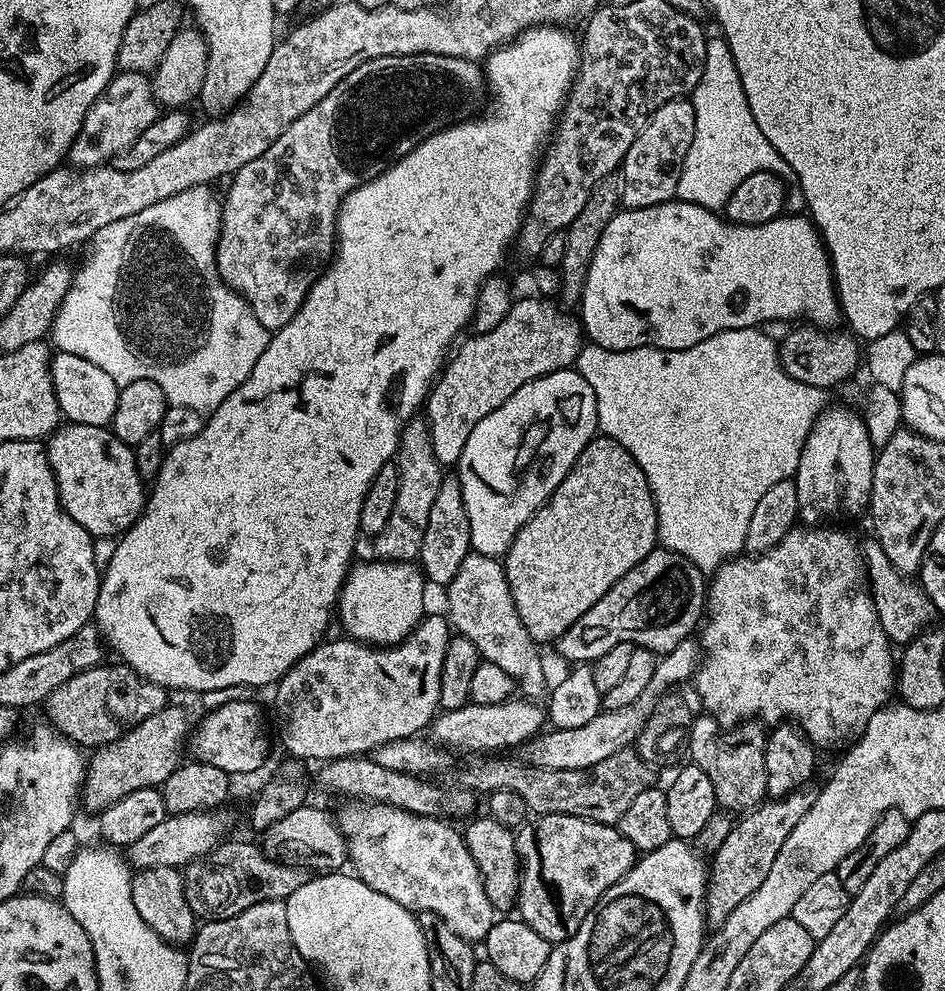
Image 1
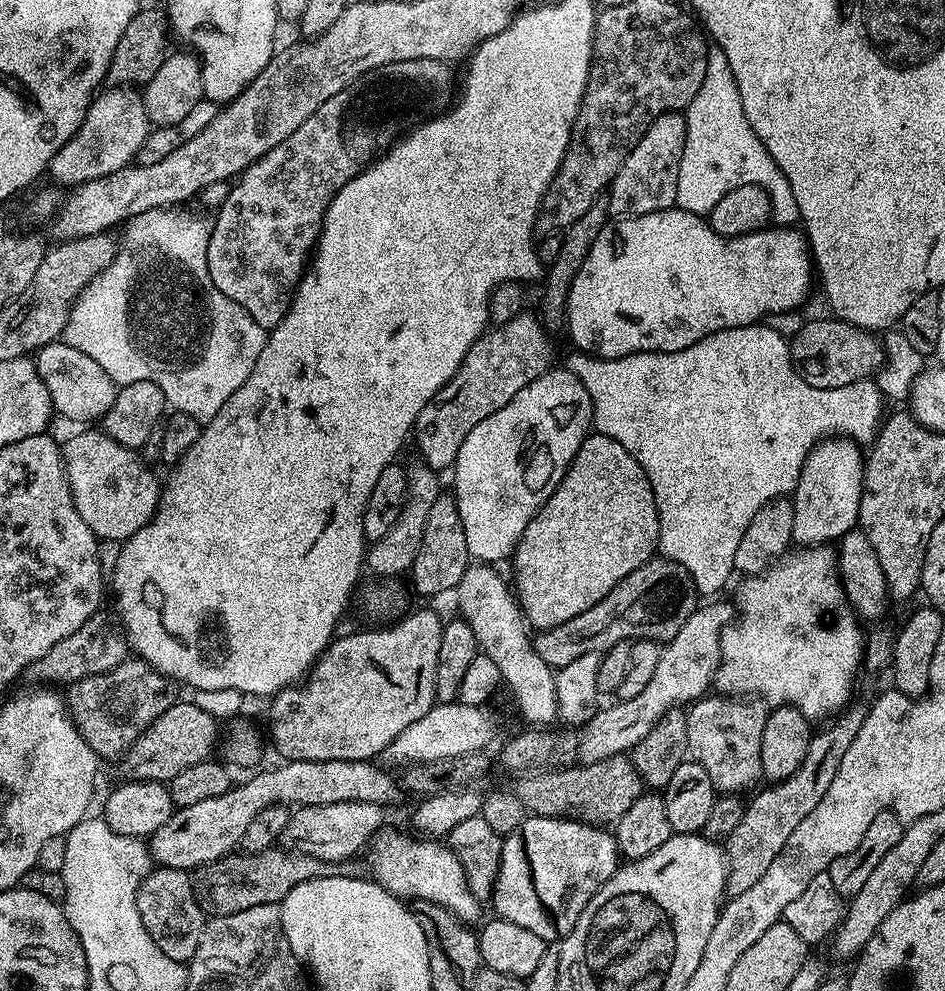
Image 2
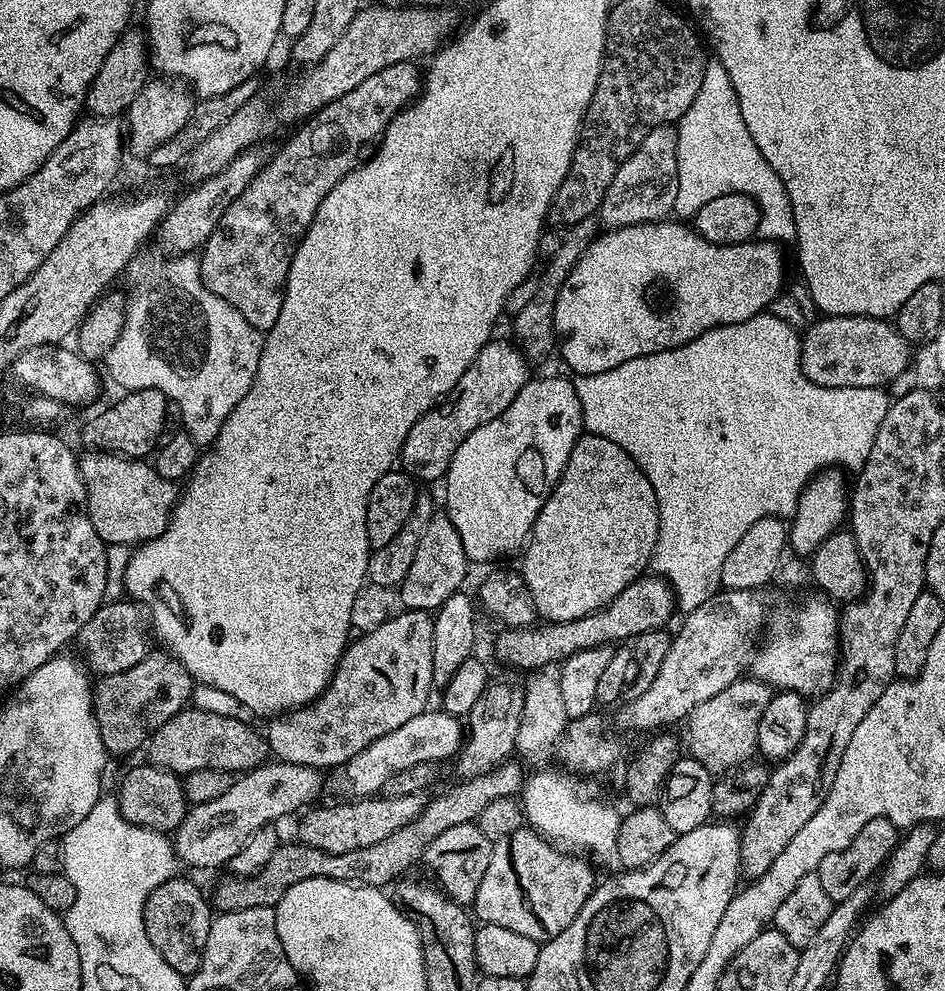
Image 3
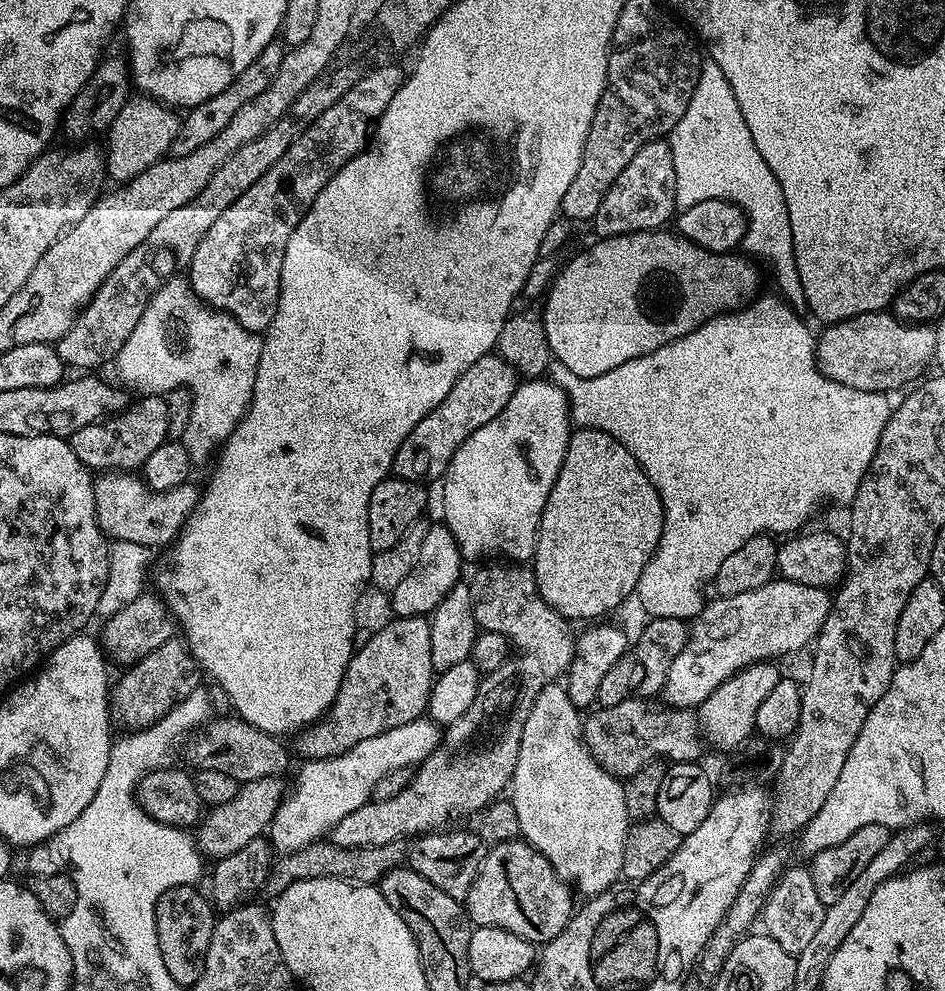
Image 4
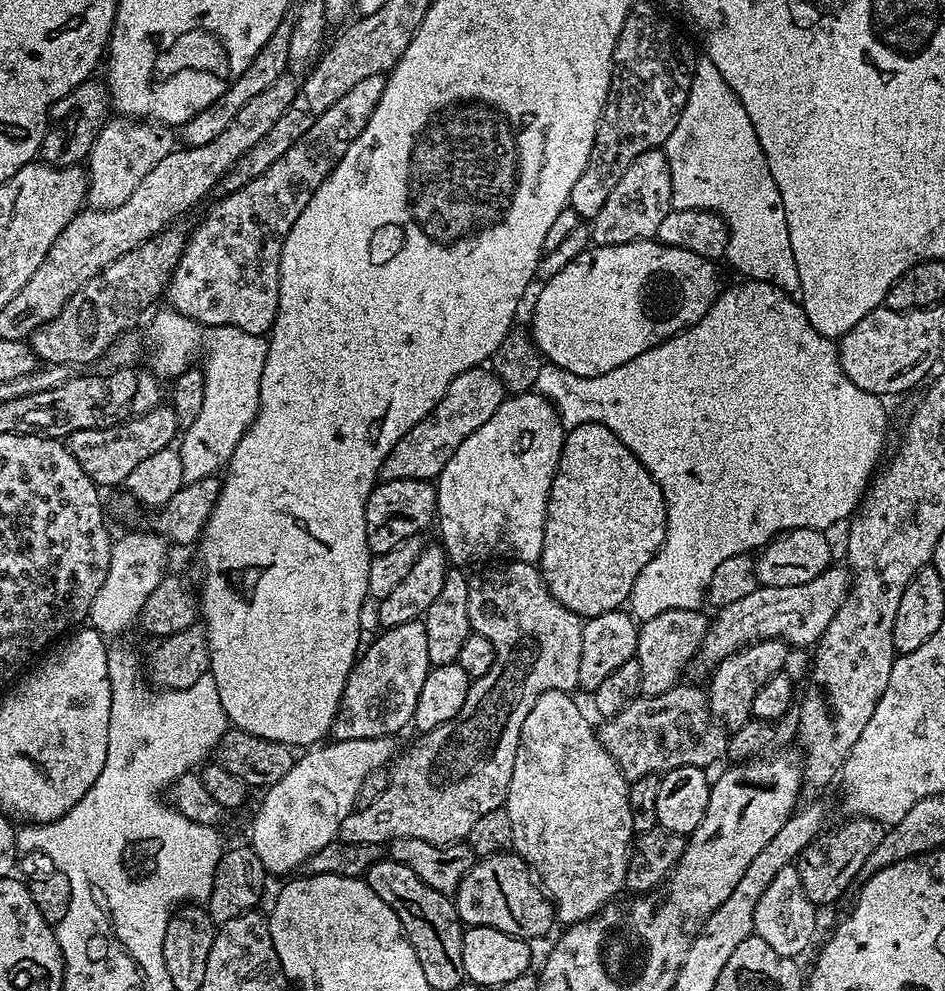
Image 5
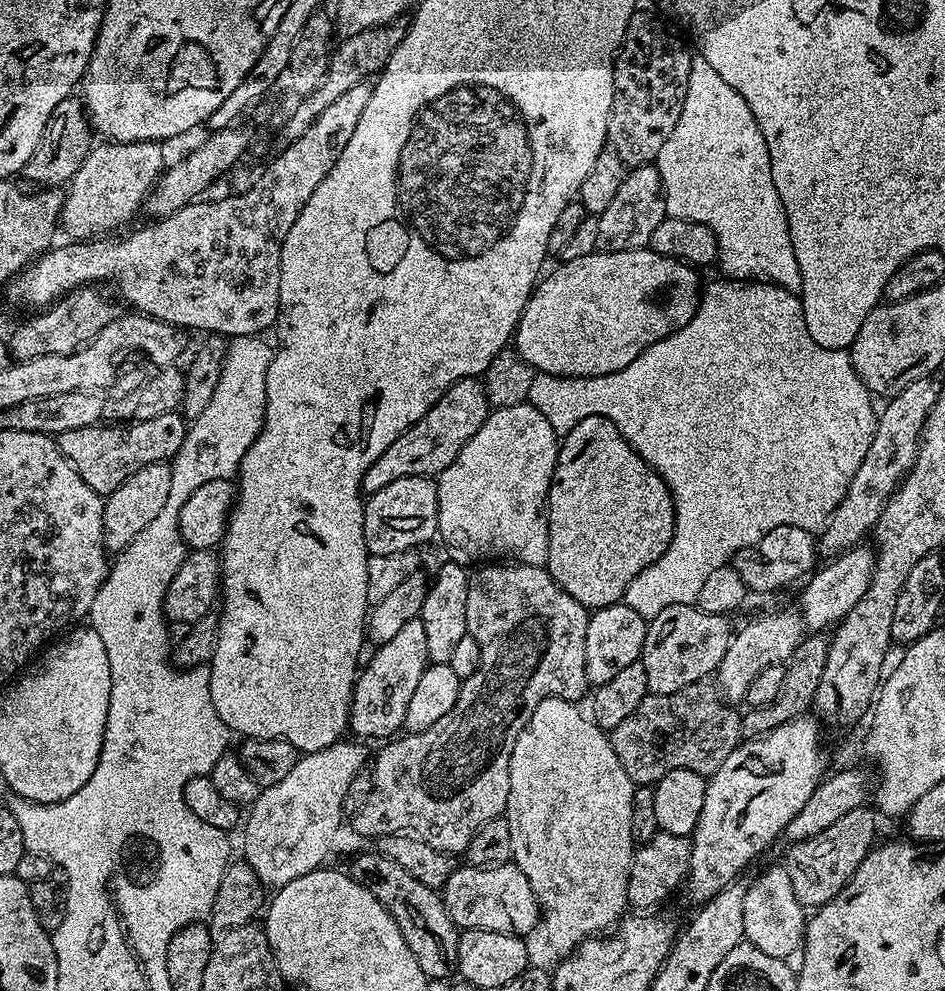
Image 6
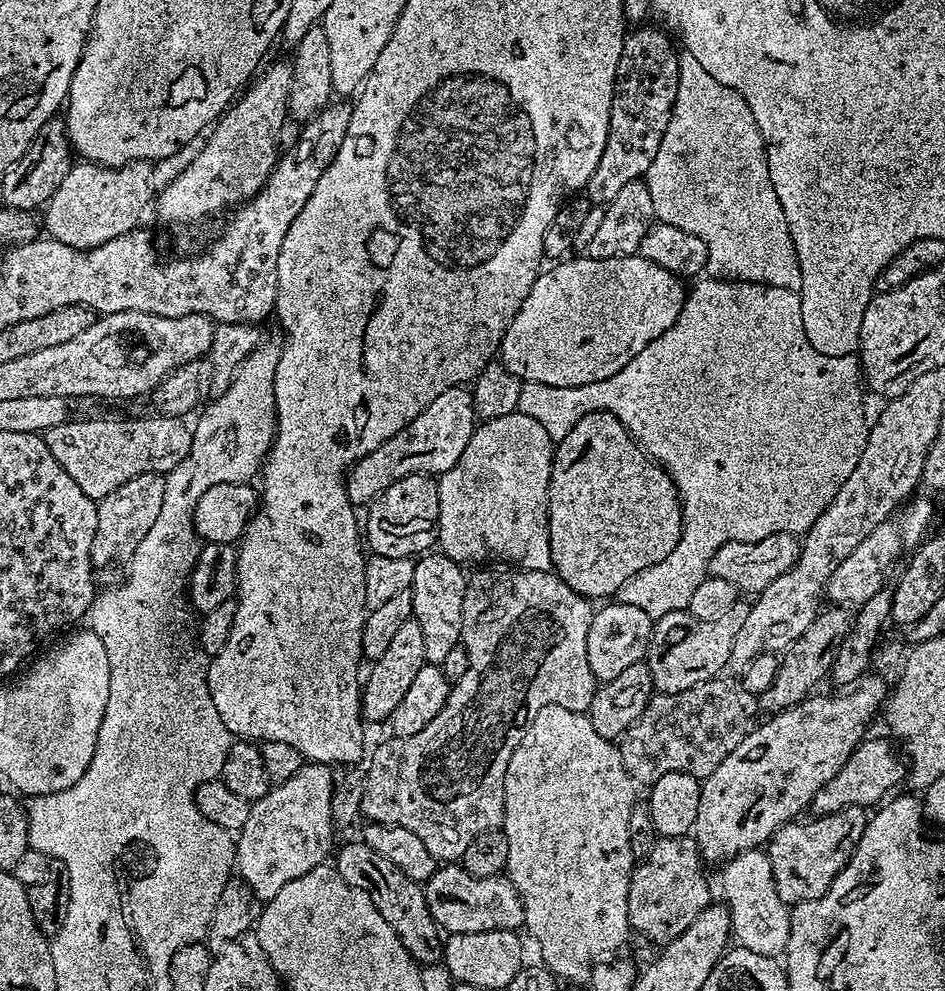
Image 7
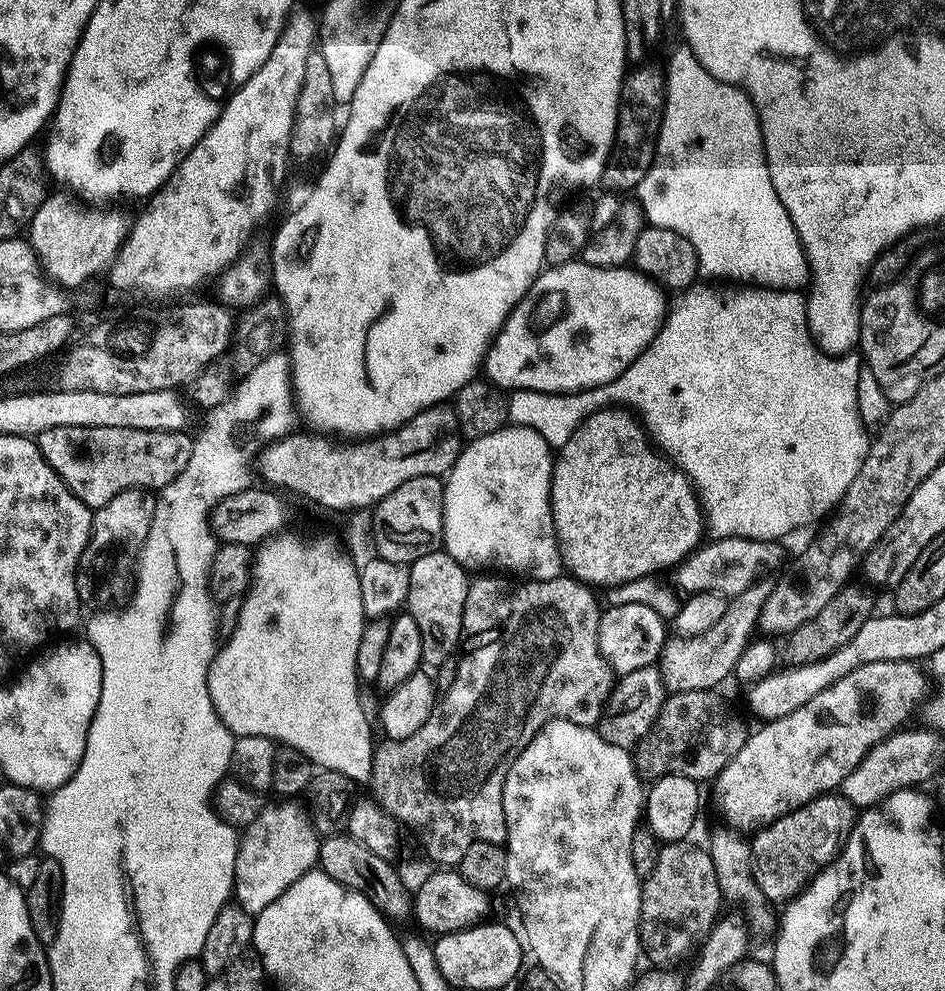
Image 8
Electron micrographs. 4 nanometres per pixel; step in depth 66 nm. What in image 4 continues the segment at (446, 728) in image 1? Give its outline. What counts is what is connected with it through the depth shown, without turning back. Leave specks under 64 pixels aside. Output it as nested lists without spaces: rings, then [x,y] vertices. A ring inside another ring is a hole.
[[[421,718],[394,726],[382,734],[374,734],[374,738],[360,740],[358,746],[337,756],[304,760],[296,776],[296,785],[293,788],[291,785],[268,825],[266,836],[273,849],[283,854],[302,850],[315,840],[325,839],[331,828],[346,818],[346,814],[354,814],[354,810],[372,800],[372,791],[382,774],[420,765],[440,745],[441,739],[441,725]]]

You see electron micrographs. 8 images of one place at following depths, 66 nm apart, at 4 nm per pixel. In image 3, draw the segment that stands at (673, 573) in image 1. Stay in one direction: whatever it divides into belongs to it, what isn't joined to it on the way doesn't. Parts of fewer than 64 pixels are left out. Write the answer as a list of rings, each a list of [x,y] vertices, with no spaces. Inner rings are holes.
[[[645,574],[635,580],[618,598],[611,600],[606,607],[599,608],[590,616],[583,616],[570,622],[541,623],[537,626],[508,626],[496,636],[492,652],[500,664],[513,664],[516,668],[544,670],[553,664],[559,665],[566,658],[578,654],[578,650],[588,650],[599,644],[615,645],[627,641],[655,628],[663,629],[664,623],[677,611],[676,595],[666,580],[655,574]]]

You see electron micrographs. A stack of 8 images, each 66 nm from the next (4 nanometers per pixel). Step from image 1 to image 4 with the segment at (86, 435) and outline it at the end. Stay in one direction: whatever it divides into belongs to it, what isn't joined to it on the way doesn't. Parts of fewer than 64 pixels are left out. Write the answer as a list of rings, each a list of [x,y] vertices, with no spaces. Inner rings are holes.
[[[108,470],[103,474],[97,475],[94,480],[94,506],[96,507],[96,521],[98,522],[98,526],[104,532],[104,535],[108,537],[109,541],[115,542],[121,540],[122,542],[138,542],[142,546],[146,546],[150,550],[157,550],[156,548],[160,548],[163,544],[171,545],[173,541],[177,539],[180,535],[180,531],[184,529],[184,523],[188,521],[188,515],[194,511],[196,508],[196,504],[199,502],[202,492],[198,487],[197,489],[194,486],[195,483],[189,482],[187,484],[179,484],[176,488],[171,488],[170,490],[166,490],[165,492],[154,492],[149,484],[146,483],[143,478],[139,475],[133,474],[128,470]]]

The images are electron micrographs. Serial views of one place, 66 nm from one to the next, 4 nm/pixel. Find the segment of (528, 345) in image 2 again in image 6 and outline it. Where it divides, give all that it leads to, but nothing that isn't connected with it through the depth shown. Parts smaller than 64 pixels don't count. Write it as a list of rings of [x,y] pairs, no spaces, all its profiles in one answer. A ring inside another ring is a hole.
[[[479,379],[457,380],[413,428],[401,434],[384,451],[382,458],[378,458],[378,462],[374,462],[370,470],[366,470],[363,491],[368,494],[377,492],[382,490],[382,486],[403,476],[439,477],[440,472],[446,470],[446,466],[450,466],[454,458],[458,458],[462,446],[466,446],[470,437],[478,434],[478,426],[486,422],[489,411],[488,396]]]

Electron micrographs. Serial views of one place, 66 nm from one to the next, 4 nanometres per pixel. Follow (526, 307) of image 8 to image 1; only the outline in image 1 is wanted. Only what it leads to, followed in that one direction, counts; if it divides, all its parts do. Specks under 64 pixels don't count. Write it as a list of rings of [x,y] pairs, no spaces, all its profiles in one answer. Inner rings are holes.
[[[673,198],[662,202],[658,206],[646,206],[645,208],[624,208],[610,218],[609,225],[602,232],[601,241],[598,242],[597,249],[594,250],[592,261],[589,263],[588,272],[585,275],[584,288],[581,290],[581,298],[578,303],[578,319],[582,325],[582,332],[591,343],[602,346],[606,350],[613,352],[614,350],[630,350],[631,348],[665,348],[666,350],[682,350],[694,346],[698,342],[702,342],[702,338],[710,338],[714,334],[718,334],[722,330],[738,330],[739,328],[754,328],[763,325],[763,320],[796,320],[792,322],[807,322],[809,325],[825,330],[832,330],[837,327],[836,323],[841,323],[842,313],[840,311],[840,297],[836,290],[836,278],[832,274],[832,262],[828,254],[827,248],[824,247],[823,240],[820,239],[820,232],[812,223],[807,215],[788,216],[789,214],[781,214],[775,216],[772,220],[767,220],[761,224],[734,224],[731,220],[723,215],[717,214],[713,209],[703,208],[697,204],[691,204],[679,198]]]

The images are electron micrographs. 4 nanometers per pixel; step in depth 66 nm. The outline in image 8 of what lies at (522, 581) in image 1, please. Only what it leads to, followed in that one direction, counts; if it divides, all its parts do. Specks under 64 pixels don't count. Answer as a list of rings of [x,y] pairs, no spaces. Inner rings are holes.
[[[619,406],[587,416],[555,453],[552,517],[563,567],[596,590],[618,588],[643,576],[655,577],[663,568],[675,569],[701,543],[702,509],[692,481],[671,460],[654,451],[639,419]]]

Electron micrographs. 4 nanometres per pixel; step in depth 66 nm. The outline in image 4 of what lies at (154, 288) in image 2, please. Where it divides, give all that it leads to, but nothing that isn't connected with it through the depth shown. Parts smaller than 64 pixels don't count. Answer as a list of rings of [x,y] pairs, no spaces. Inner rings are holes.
[[[177,274],[154,293],[146,310],[134,326],[134,334],[126,338],[122,350],[117,354],[114,365],[117,377],[129,389],[137,388],[140,394],[169,394],[175,388],[189,388],[192,391],[192,409],[188,412],[188,425],[184,428],[182,443],[190,454],[193,465],[200,466],[203,460],[217,455],[218,449],[227,442],[230,434],[240,423],[248,403],[252,401],[254,378],[262,354],[263,339],[257,333],[246,330],[228,312],[211,308],[199,300],[192,291],[191,284],[183,275]]]

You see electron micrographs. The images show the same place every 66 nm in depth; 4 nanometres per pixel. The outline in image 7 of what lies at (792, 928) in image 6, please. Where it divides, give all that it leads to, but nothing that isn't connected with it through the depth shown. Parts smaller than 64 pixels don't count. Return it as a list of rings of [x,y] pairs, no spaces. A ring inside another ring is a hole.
[[[767,851],[742,852],[727,861],[723,868],[720,876],[724,883],[723,899],[732,918],[735,943],[746,950],[754,950],[754,954],[779,957],[787,949],[792,934],[792,913],[789,904],[778,894]]]

